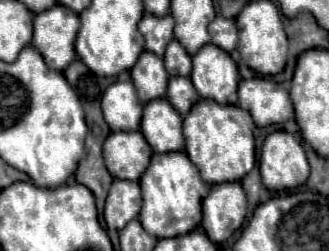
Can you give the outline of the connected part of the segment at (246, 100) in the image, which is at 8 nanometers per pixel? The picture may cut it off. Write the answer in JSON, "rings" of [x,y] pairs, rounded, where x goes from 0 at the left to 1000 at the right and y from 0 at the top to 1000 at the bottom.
{"rings":[[[736,315],[723,339],[723,426],[754,442],[784,506],[863,490],[894,466],[875,363],[821,315]]]}

